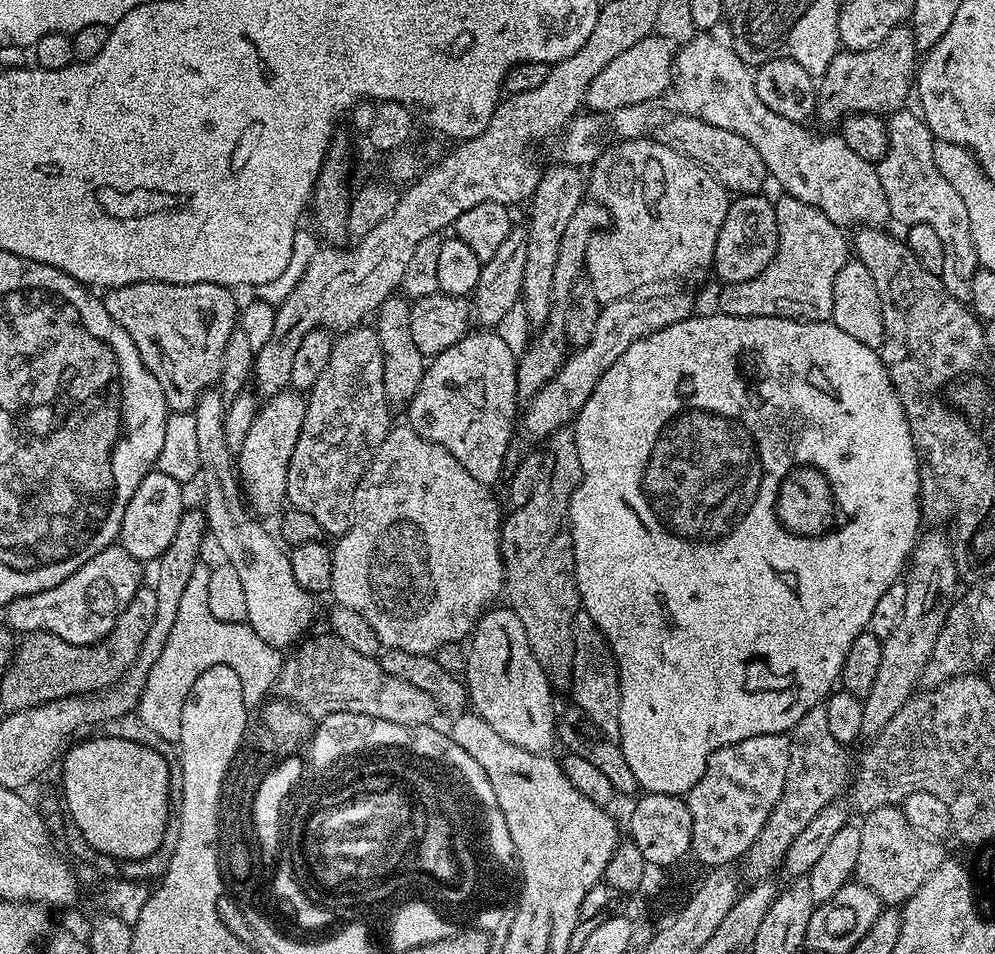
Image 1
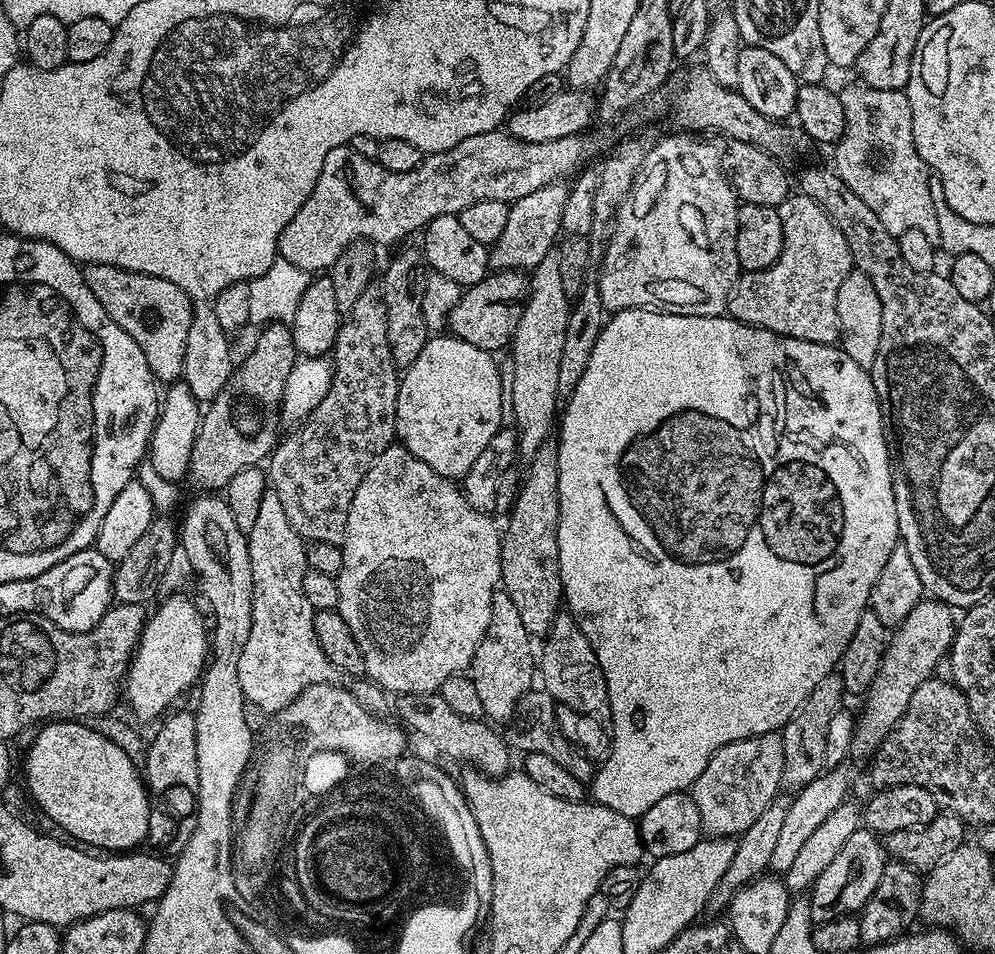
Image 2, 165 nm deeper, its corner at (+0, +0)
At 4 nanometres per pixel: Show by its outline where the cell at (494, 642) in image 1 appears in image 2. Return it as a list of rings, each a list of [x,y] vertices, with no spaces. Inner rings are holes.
[[[497,590],[492,599],[490,610],[490,626],[478,646],[470,665],[472,672],[472,688],[480,699],[480,708],[489,721],[511,721],[516,703],[533,687],[534,656],[532,660],[532,644],[526,626],[522,626],[522,617],[514,607],[514,602],[502,590]]]

